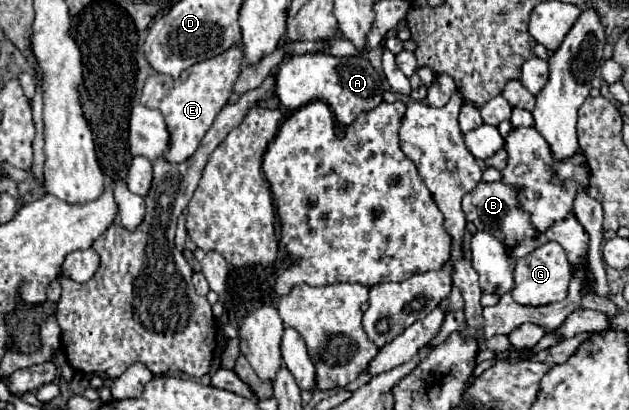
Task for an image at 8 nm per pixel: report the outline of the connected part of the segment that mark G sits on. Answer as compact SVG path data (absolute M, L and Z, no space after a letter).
M547 241L543 247L535 249L533 253L517 259L515 263L515 291L511 293L515 303L519 305L549 305L555 301L563 301L567 297L567 287L573 275L573 267L567 261L563 247L555 241Z

